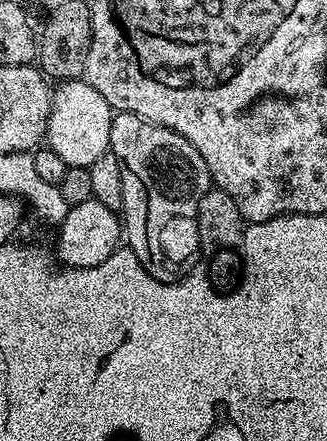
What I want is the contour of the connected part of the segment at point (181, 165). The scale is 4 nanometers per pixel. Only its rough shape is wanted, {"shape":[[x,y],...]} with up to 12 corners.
{"shape":[[116,112],[122,232],[151,276],[193,271],[202,154]]}

